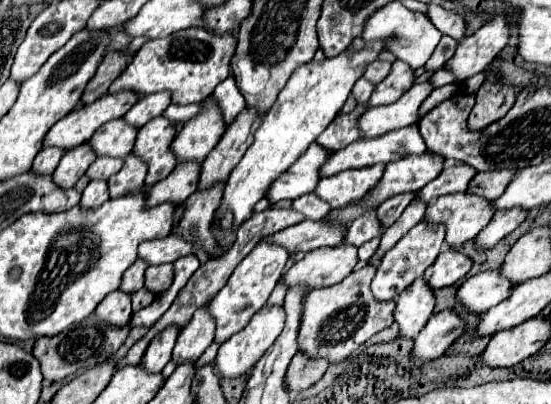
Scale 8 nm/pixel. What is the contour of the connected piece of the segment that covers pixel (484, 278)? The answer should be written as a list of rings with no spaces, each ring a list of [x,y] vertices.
[[[497,270],[491,272],[481,272],[477,276],[467,278],[455,294],[455,300],[471,314],[483,314],[493,304],[499,304],[505,300],[511,292],[513,284],[505,280]]]

